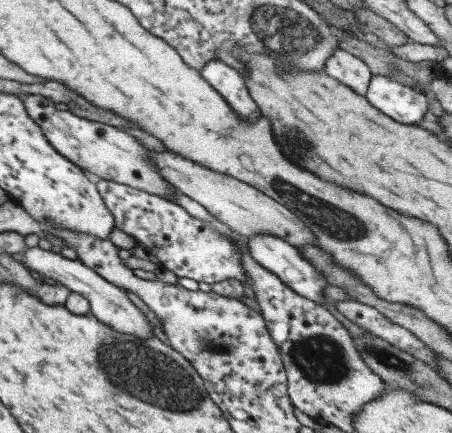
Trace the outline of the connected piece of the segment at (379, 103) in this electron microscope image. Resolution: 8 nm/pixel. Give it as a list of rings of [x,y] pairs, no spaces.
[[[371,74],[363,96],[371,106],[399,124],[417,126],[428,110],[425,95],[379,74]]]

